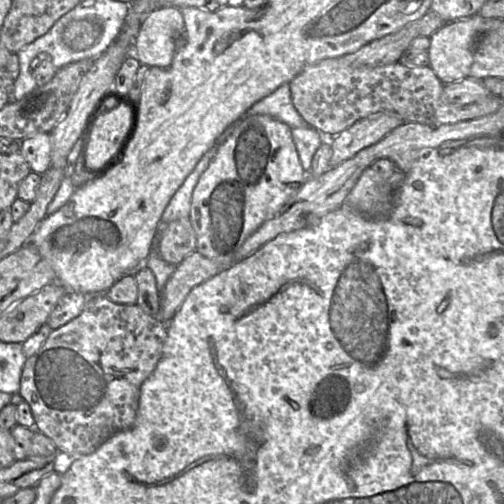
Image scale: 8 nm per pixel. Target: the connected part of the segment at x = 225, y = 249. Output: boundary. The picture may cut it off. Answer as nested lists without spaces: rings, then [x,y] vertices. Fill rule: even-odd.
[[[251,115],[239,118],[240,124],[219,146],[207,169],[201,174],[191,199],[190,221],[196,234],[196,251],[203,256],[223,263],[231,263],[243,245],[266,221],[275,217],[307,180],[291,128],[267,116]]]

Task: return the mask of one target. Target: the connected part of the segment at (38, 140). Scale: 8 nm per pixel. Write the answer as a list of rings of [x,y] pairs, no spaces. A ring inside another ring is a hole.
[[[37,133],[20,141],[19,152],[31,171],[42,175],[51,167],[52,143],[50,133]]]

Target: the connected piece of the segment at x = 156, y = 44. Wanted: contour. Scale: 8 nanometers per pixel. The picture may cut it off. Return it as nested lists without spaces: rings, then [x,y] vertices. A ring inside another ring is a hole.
[[[163,6],[145,16],[133,54],[141,64],[166,68],[184,39],[184,18],[175,6]]]

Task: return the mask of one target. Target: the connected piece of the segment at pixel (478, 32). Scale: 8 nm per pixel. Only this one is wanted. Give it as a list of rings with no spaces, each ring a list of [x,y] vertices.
[[[475,14],[446,23],[429,37],[429,67],[444,85],[468,77],[477,41],[491,27],[491,20],[492,18],[485,18]]]

